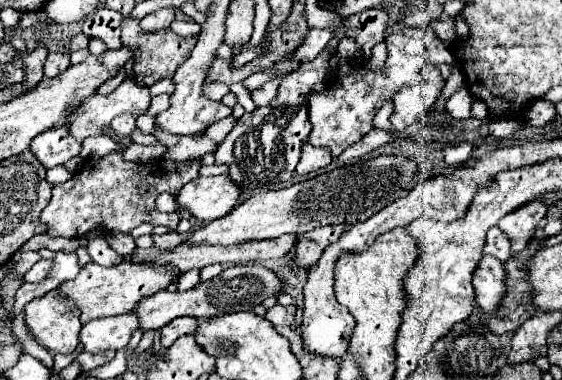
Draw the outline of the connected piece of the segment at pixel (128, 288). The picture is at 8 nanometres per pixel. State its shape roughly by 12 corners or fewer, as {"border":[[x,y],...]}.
{"border":[[90,261],[60,285],[80,321],[130,313],[178,269]]}

